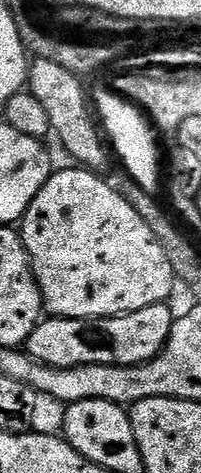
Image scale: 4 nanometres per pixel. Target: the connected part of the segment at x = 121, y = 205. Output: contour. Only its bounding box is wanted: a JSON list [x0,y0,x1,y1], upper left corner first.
[20,165,176,319]

